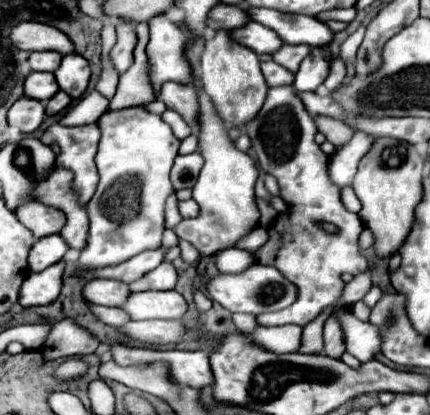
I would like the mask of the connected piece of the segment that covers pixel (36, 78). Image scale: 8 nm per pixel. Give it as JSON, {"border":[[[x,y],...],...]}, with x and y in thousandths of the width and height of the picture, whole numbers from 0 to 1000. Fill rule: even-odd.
{"border":[[[74,176],[56,195],[56,224],[60,234],[88,239],[88,243],[112,243],[140,219],[130,186],[121,176]]]}

